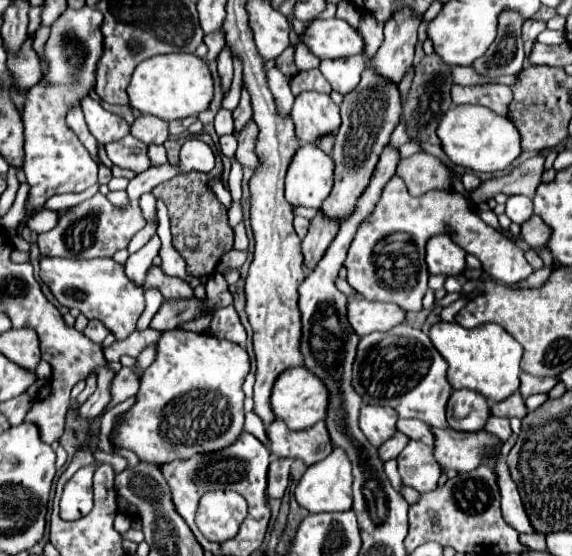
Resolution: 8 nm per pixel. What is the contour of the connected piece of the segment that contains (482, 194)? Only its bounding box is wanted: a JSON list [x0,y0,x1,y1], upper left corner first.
[470,154,543,204]

